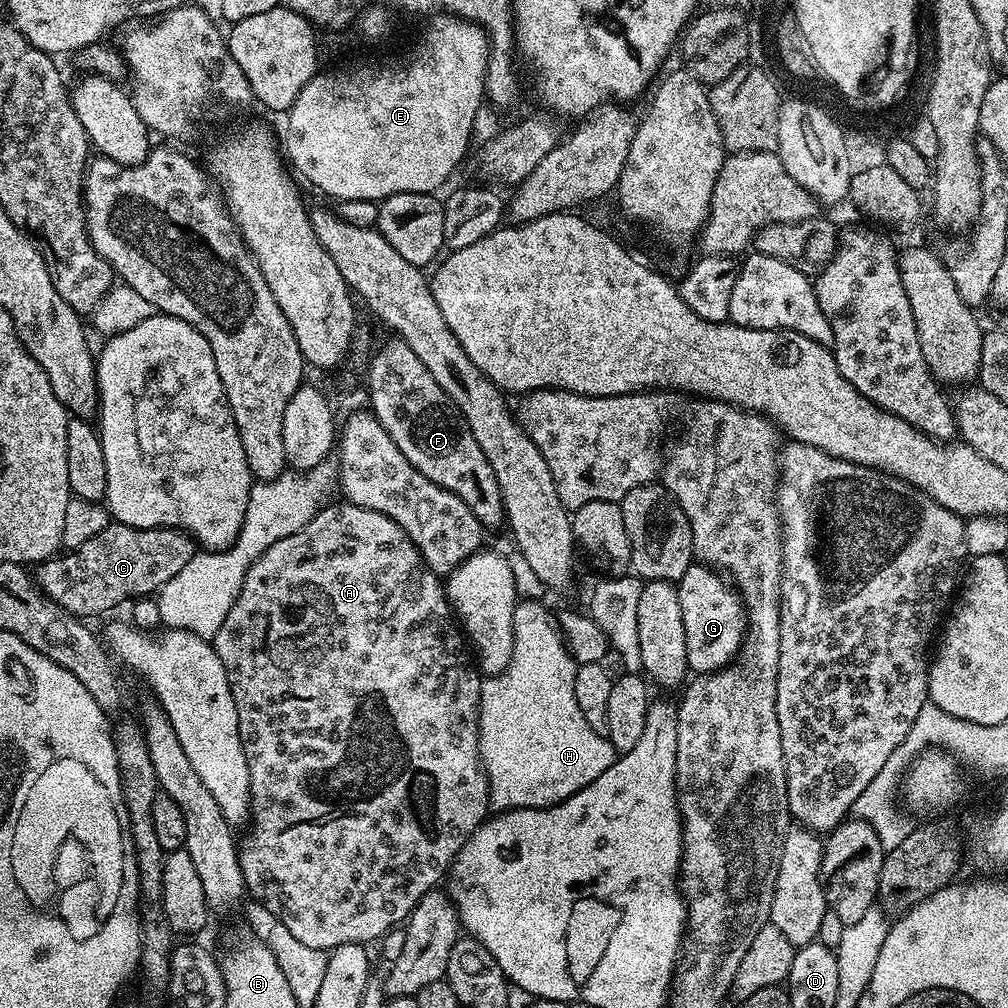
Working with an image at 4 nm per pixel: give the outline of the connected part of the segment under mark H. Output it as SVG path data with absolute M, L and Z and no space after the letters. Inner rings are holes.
M521 599L514 610L514 650L510 662L504 672L497 676L487 677L480 685L480 762L485 774L488 776L488 807L497 813L509 812L512 808L551 808L553 804L560 804L567 796L573 796L578 790L590 786L598 778L598 774L606 774L610 766L614 766L618 755L616 748L607 735L595 732L582 718L582 710L578 710L578 698L574 698L574 678L576 677L577 663L568 652L568 645L560 629L556 627L553 613L548 613L548 608L543 599Z

